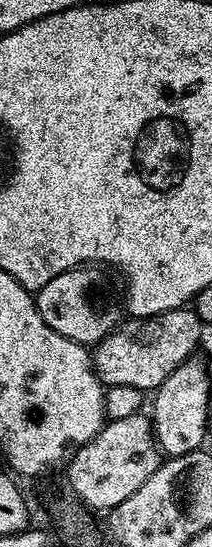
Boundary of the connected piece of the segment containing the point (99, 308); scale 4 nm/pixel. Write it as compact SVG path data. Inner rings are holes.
M79 268L60 272L60 276L52 276L44 288L36 292L36 301L40 316L44 316L44 324L60 336L68 336L68 340L78 342L87 348L113 334L119 325L118 310L102 294L94 291L94 274L90 268Z

